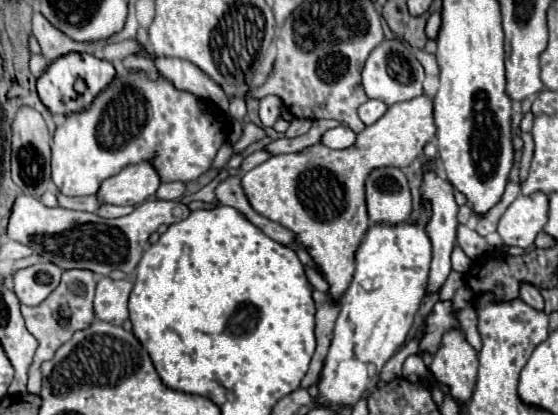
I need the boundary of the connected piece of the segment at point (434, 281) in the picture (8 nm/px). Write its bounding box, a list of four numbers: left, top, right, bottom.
[421,173,457,293]

